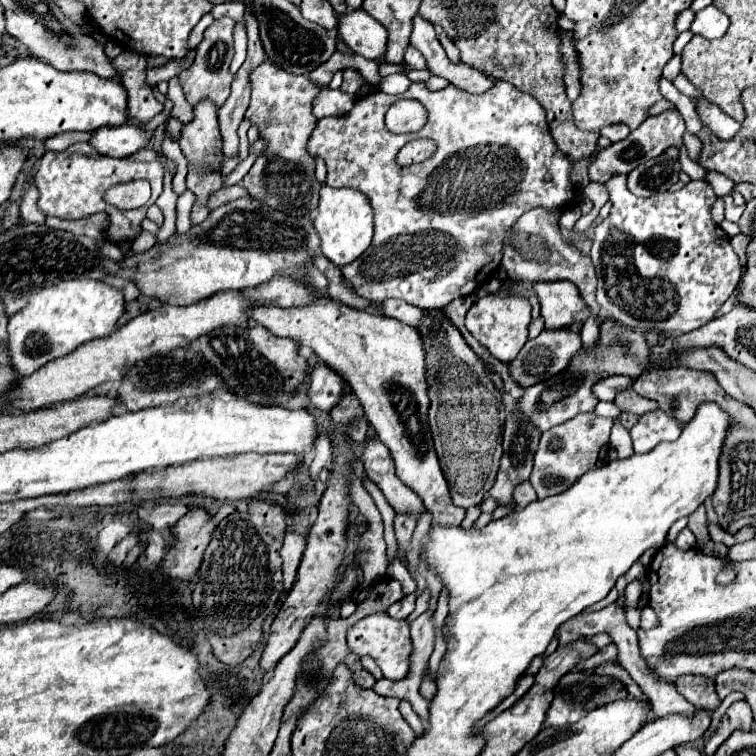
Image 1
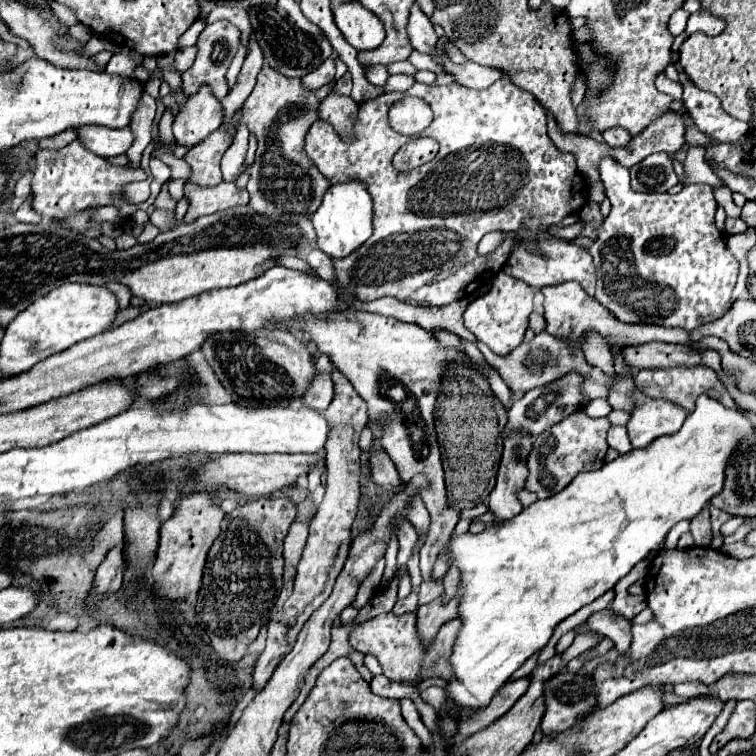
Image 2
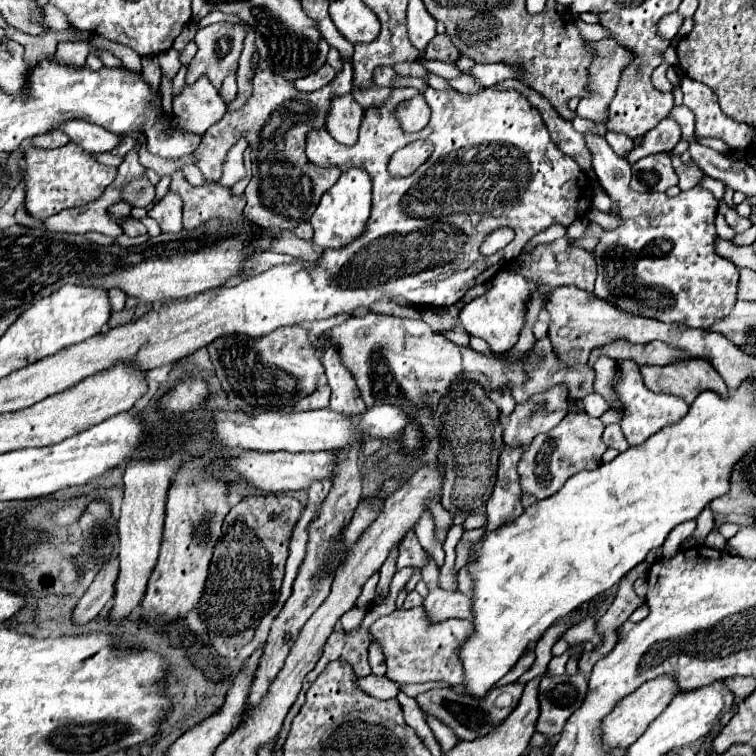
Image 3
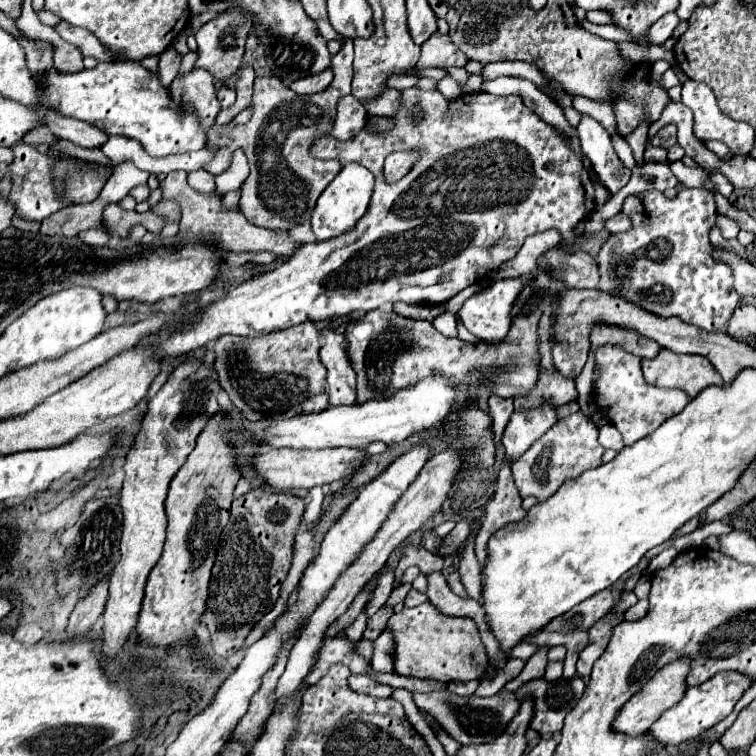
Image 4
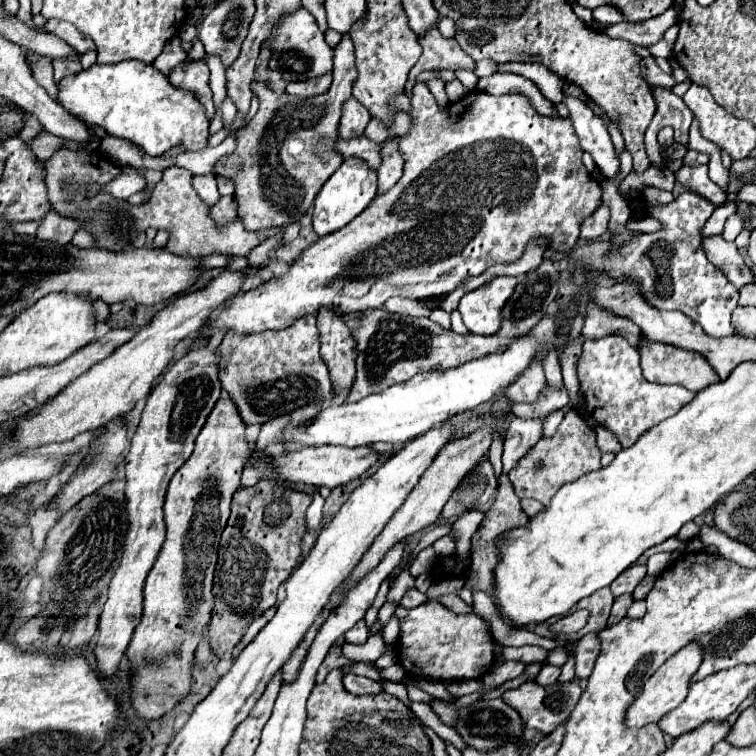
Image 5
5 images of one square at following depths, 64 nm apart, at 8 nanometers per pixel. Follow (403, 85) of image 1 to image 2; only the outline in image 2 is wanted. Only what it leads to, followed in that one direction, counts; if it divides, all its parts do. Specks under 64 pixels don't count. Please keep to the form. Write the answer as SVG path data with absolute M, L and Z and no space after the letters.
M398 74L398 76L390 76L390 78L388 78L384 90L386 90L386 92L404 92L404 90L408 90L412 84L414 84L414 78L412 78L412 76L402 76L402 74Z

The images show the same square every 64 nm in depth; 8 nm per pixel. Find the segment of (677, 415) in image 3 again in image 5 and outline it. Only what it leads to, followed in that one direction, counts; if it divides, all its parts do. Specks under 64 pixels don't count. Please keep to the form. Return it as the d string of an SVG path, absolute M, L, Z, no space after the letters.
M606 336L602 340L586 340L578 364L578 378L584 390L588 414L612 430L622 448L632 446L644 432L674 416L694 396L680 386L650 384L640 370L640 354L622 336Z

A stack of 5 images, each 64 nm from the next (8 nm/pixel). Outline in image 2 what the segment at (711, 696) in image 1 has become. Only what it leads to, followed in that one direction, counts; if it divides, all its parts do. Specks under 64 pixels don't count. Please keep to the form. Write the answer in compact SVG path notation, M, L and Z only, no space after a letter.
M698 681L677 684L674 686L674 693L685 699L711 694L709 686Z

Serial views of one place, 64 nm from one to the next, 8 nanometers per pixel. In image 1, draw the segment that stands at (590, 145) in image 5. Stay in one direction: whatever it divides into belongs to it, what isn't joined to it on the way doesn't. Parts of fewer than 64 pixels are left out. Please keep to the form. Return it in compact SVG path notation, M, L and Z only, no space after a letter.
M616 176L616 178L608 180L606 186L608 186L608 192L610 192L612 210L610 210L610 216L596 226L596 230L594 230L594 244L592 244L592 250L590 250L590 258L592 258L592 262L596 266L596 274L598 274L596 300L598 300L600 308L602 308L602 314L618 320L620 324L624 324L628 328L636 328L636 330L642 330L642 332L656 330L656 332L666 332L666 334L686 334L686 332L692 332L692 330L708 324L714 318L714 314L718 312L718 308L732 296L734 288L740 282L740 272L742 272L742 264L740 264L736 252L730 246L728 234L718 224L712 222L710 208L712 208L714 200L716 200L716 194L714 194L712 186L706 184L706 182L688 182L678 192L658 192L658 194L648 198L638 198L632 192L628 192L626 176Z

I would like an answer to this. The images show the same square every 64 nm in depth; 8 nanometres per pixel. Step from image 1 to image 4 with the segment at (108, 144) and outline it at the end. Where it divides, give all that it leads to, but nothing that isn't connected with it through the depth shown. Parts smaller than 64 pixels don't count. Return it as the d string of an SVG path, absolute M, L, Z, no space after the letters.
M42 110L46 126L64 140L70 140L82 148L102 148L108 140L108 134L104 130L98 130L96 126L84 122L84 120L76 120L76 118L64 118L58 116L58 112L54 110Z

